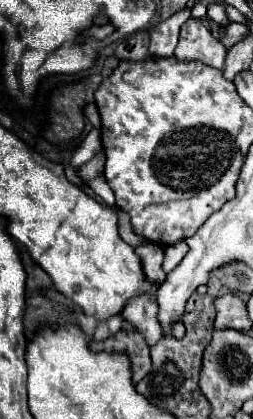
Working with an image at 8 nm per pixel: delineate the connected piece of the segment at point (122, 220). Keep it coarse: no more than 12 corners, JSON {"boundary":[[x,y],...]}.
{"boundary":[[121,210],[119,236],[129,246],[147,242],[129,224],[129,214]]}

